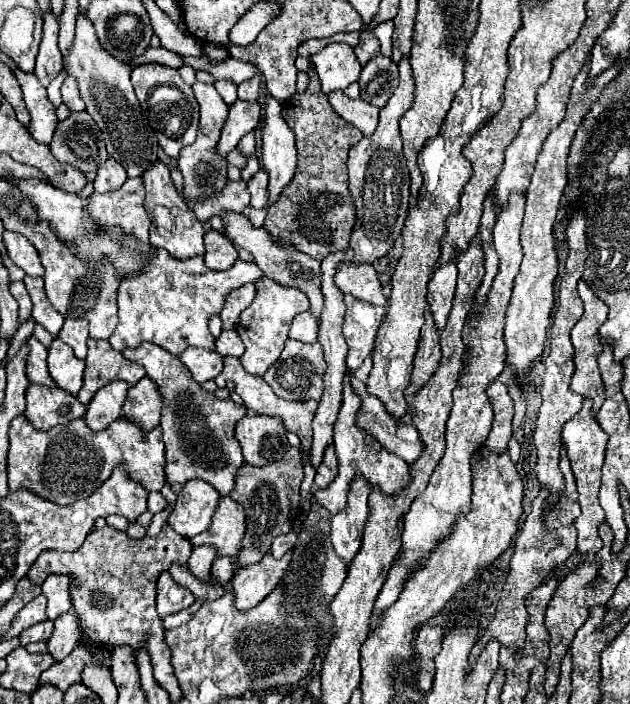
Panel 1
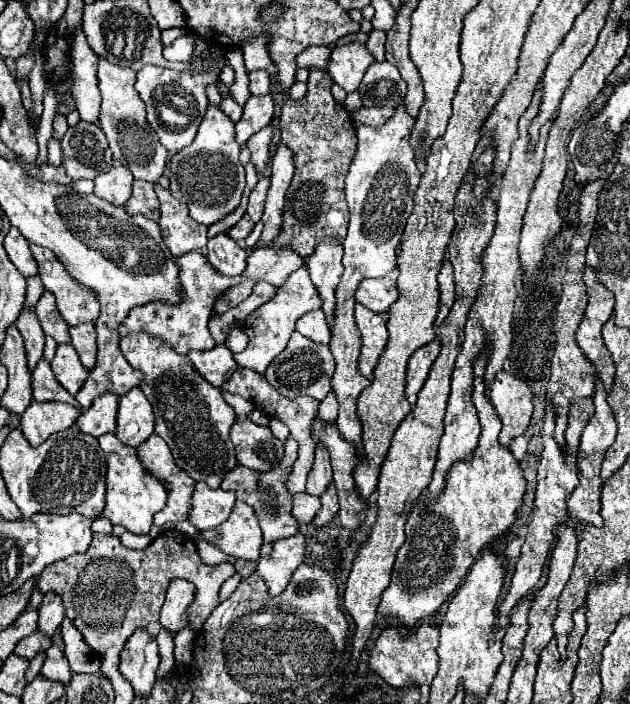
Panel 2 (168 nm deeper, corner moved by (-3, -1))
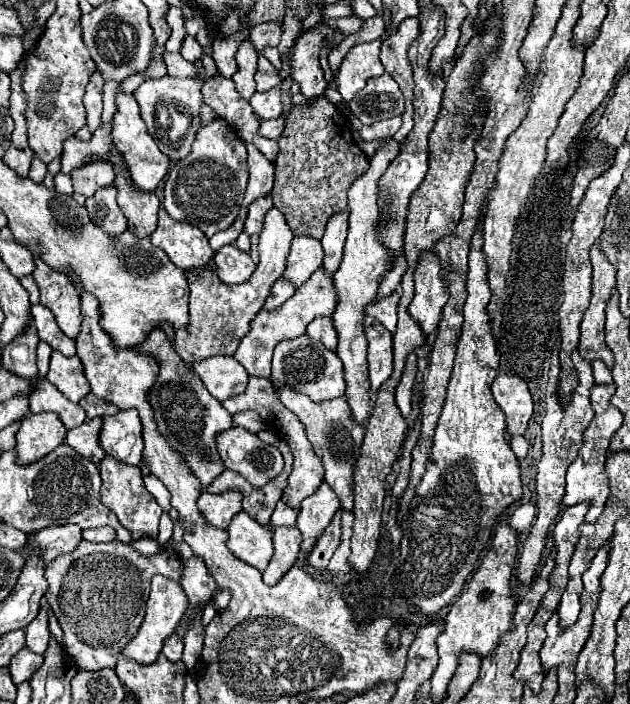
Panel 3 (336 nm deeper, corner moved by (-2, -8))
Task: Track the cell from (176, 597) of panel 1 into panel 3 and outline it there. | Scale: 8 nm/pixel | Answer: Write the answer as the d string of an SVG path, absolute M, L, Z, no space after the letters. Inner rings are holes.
M172 634L172 636L166 640L166 644L164 644L164 648L162 648L162 654L164 654L170 662L178 662L178 660L182 658L182 650L184 650L182 638L180 638L178 634Z

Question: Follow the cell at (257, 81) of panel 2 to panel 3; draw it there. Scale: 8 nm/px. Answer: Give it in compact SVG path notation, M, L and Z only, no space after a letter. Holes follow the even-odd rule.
M258 56L258 72L256 72L256 86L258 86L258 92L266 92L274 86L280 84L280 76L278 76L278 70L270 64L268 58L264 56Z

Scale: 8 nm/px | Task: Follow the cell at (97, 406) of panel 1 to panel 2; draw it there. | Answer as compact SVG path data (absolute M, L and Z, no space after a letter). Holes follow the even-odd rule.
M103 393L99 395L93 405L83 411L77 419L77 427L83 433L101 437L109 431L115 431L117 425L117 405L119 405L119 395L115 393Z

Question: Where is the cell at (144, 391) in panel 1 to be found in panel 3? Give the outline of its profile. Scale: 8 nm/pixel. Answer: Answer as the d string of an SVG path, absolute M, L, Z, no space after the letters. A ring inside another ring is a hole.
M118 412L114 416L102 418L98 438L106 456L114 456L116 460L132 466L140 464L144 440L138 412Z

